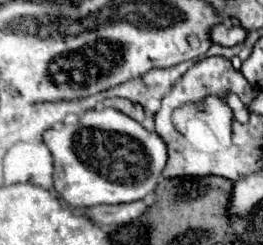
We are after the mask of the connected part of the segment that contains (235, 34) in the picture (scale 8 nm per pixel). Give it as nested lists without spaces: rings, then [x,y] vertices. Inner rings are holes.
[[[214,25],[208,33],[210,41],[222,47],[234,47],[246,39],[246,29],[242,27],[224,27],[224,25]]]

